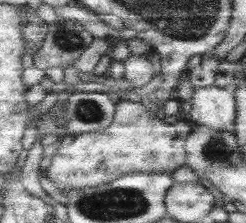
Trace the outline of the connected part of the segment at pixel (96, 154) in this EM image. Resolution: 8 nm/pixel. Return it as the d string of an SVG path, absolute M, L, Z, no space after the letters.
M117 100L117 114L107 129L81 134L67 134L61 138L50 165L46 169L47 178L57 188L95 188L102 184L116 181L124 174L134 172L144 173L174 173L186 164L186 138L191 134L193 124L182 117L176 122L166 122L163 115L156 116L140 102Z

